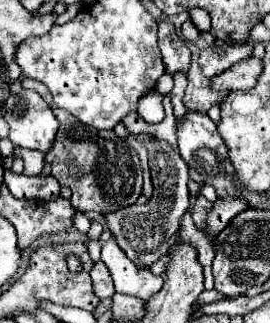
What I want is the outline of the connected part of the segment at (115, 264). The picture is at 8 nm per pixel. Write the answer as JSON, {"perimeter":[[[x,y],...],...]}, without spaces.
{"perimeter":[[[108,239],[102,245],[102,263],[112,275],[116,293],[136,295],[148,301],[164,285],[162,277],[152,275],[150,269],[140,269],[138,265],[134,265],[114,239]]]}

